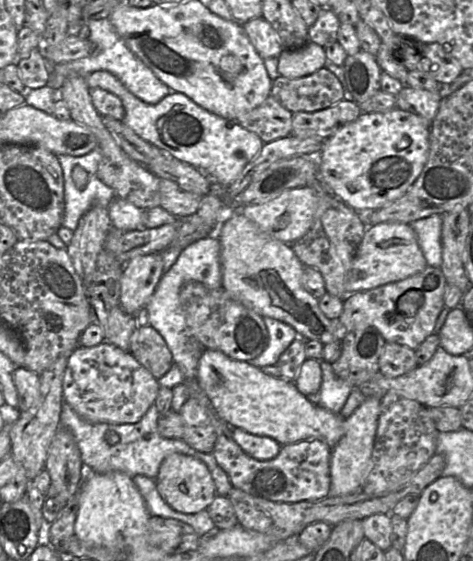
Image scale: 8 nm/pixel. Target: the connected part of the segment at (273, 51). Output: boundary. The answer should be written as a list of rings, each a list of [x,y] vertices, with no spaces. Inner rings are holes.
[[[263,17],[246,22],[243,28],[261,58],[278,58],[284,50],[277,32]]]

